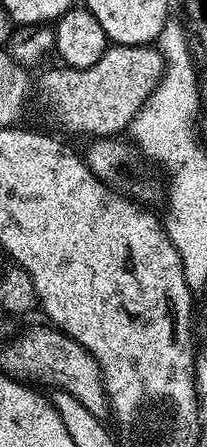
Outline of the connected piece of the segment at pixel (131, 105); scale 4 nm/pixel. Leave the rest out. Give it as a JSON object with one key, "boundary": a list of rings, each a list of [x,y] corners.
{"boundary":[[[116,44],[107,47],[96,66],[57,67],[48,69],[36,80],[38,108],[42,111],[43,118],[48,123],[55,124],[59,133],[75,132],[78,136],[90,136],[89,138],[114,138],[129,129],[134,115],[154,92],[164,65],[157,47]]]}

